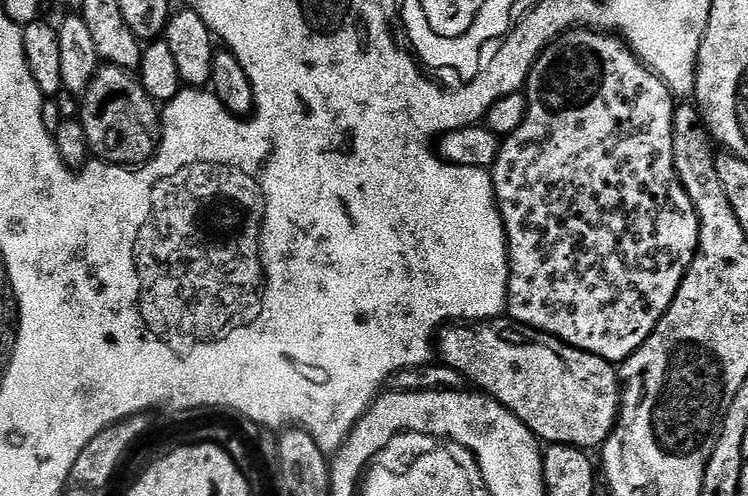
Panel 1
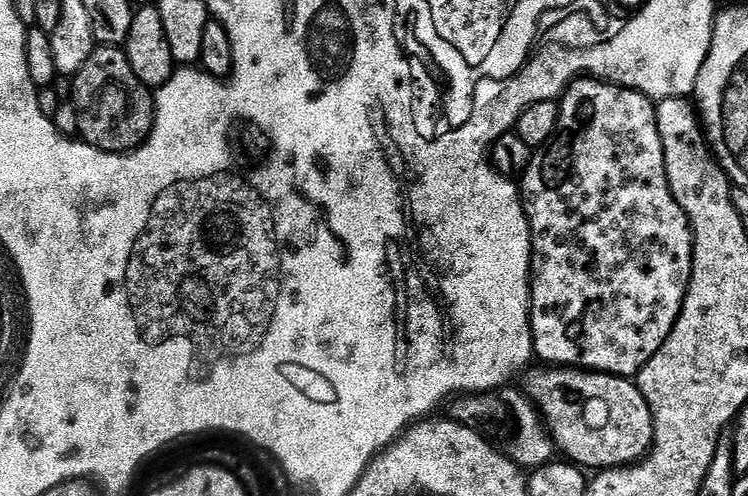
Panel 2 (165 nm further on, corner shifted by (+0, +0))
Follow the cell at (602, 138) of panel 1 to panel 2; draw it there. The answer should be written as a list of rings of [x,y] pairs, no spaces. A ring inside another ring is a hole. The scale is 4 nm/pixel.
[[[576,78],[576,81],[563,89],[558,100],[559,116],[556,119],[555,133],[550,143],[543,149],[545,151],[538,156],[533,155],[527,167],[523,169],[524,181],[519,181],[518,191],[522,197],[524,214],[528,217],[528,228],[532,232],[532,263],[530,265],[530,323],[532,325],[532,347],[537,357],[541,356],[543,363],[548,366],[571,366],[573,368],[583,368],[593,372],[608,372],[612,376],[623,376],[625,378],[639,377],[640,372],[658,354],[658,350],[666,342],[666,338],[672,333],[672,327],[676,325],[676,320],[680,316],[680,308],[684,304],[684,295],[688,293],[688,283],[692,277],[692,246],[694,237],[692,226],[688,223],[688,215],[678,206],[674,194],[668,185],[666,178],[666,158],[662,150],[662,138],[658,134],[658,122],[656,121],[656,104],[649,97],[637,92],[635,88],[622,88],[618,84],[610,84],[606,80],[599,78]]]

